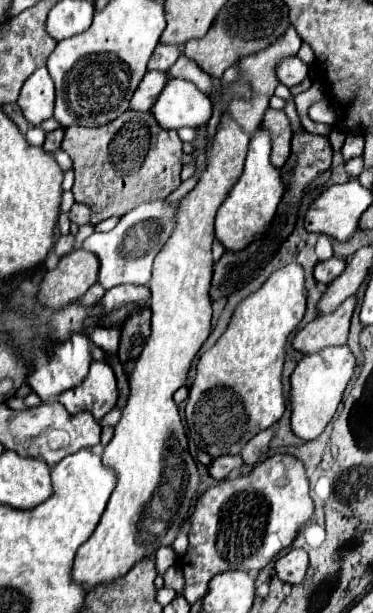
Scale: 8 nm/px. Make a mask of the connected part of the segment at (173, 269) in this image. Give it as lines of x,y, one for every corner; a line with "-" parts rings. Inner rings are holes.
290,26
276,44
236,62
240,84
250,84
252,100
234,100
228,104
228,116
220,120
218,130
206,150
206,168
198,184
178,202
176,226
164,248
158,252
150,280
152,336
144,346
130,376
130,396
116,426
112,442
104,448
102,462
116,474
116,488
110,494
106,510
94,534
84,542
72,566
72,580
92,590
96,584
110,584
124,576
140,558
150,556
160,546
172,546
182,524
194,510
196,488
200,484
196,464
188,452
186,432
172,394
184,386
192,358
210,334
212,302
208,298
212,280
212,242
214,218
226,200
232,184
240,178
252,132
260,128
262,116
280,84
276,76
278,60
296,56
300,36

